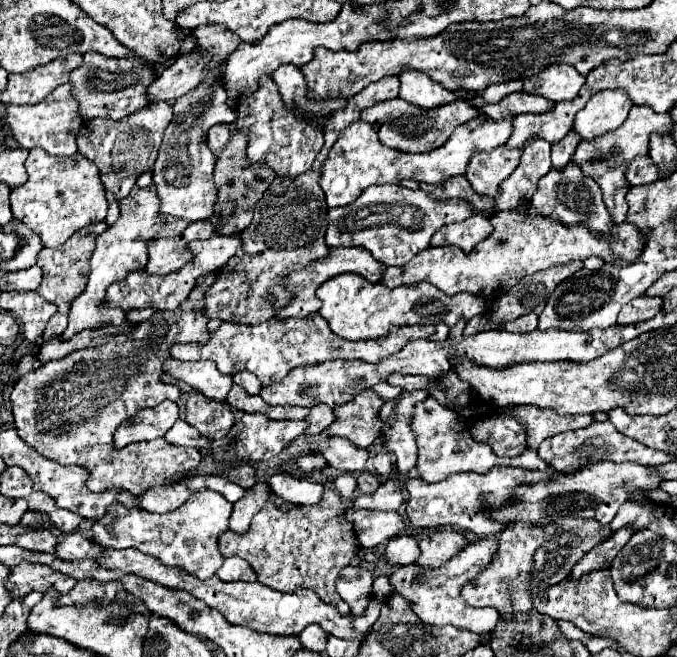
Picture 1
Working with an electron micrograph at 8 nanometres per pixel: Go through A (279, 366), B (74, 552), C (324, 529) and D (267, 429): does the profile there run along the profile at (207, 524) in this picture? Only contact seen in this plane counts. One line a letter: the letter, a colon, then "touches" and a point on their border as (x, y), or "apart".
A: apart
B: touches (96, 542)
C: touches (217, 543)
D: apart

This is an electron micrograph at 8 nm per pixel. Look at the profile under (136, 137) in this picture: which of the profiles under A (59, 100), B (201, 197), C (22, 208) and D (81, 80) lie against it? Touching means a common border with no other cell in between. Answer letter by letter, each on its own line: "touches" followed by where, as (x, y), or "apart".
A: touches (76, 136)
B: touches (163, 136)
C: touches (96, 167)
D: touches (118, 119)

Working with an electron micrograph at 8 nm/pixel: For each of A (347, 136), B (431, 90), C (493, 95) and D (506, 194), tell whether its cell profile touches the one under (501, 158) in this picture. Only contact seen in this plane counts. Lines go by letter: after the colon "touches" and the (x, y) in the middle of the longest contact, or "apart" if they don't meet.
A: touches (480, 151)
B: apart
C: apart
D: touches (510, 174)

